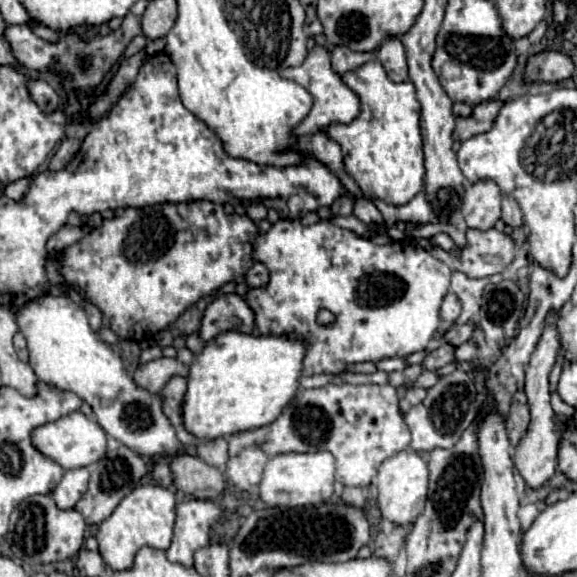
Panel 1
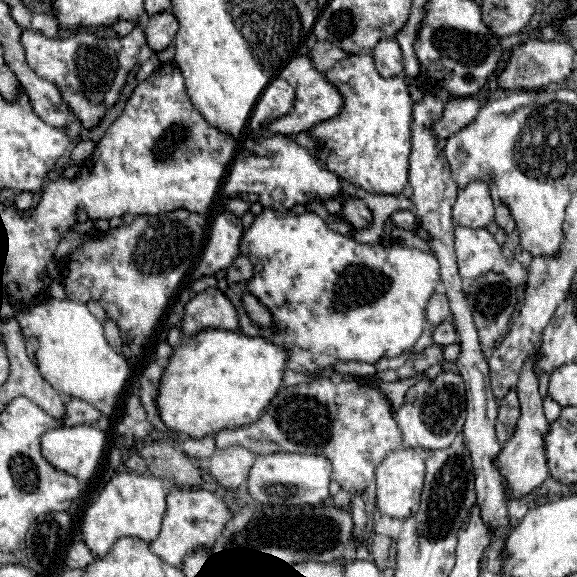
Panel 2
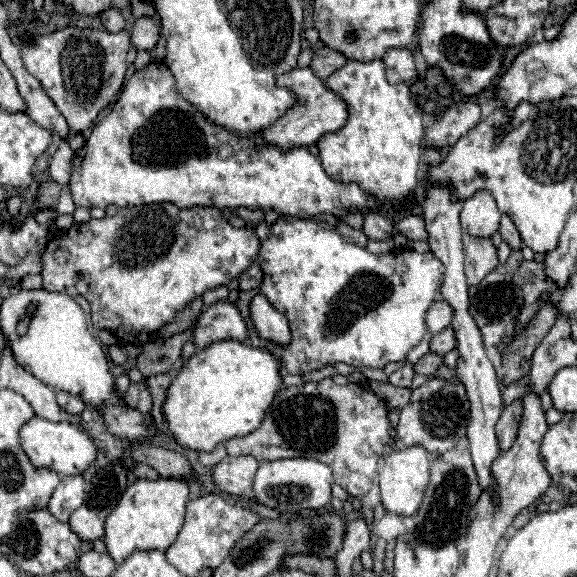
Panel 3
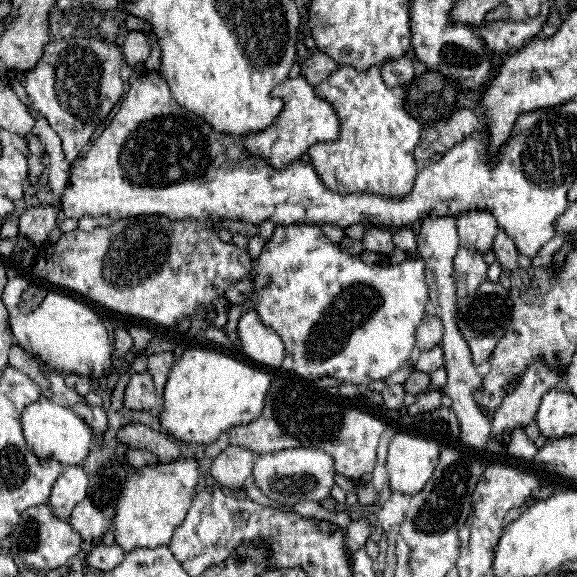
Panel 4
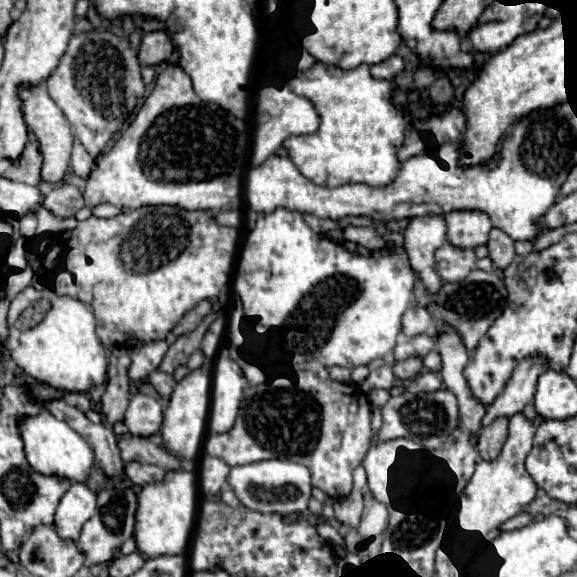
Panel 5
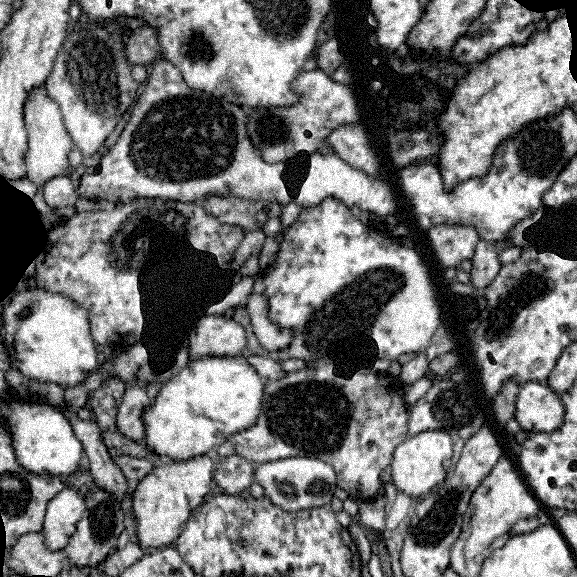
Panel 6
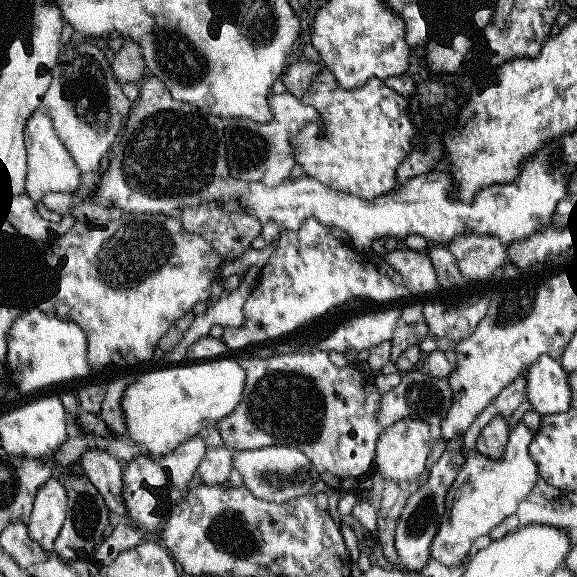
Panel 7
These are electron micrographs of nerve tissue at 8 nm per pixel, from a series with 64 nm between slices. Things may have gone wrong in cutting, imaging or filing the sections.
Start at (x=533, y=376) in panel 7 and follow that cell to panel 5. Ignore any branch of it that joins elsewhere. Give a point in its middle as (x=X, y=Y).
(x=558, y=397)

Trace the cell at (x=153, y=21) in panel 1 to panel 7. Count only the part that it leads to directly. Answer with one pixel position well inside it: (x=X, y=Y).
(x=129, y=66)

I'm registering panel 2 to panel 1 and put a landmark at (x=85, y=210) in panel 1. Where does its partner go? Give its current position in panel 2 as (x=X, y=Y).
(x=98, y=217)

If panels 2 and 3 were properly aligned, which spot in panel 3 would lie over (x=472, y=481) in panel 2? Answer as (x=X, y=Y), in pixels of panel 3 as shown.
(x=477, y=484)

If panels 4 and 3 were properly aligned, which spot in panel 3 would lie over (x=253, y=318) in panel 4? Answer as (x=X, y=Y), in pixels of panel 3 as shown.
(x=260, y=302)

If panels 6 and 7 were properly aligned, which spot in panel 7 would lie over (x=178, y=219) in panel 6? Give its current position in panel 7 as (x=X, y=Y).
(x=165, y=233)

